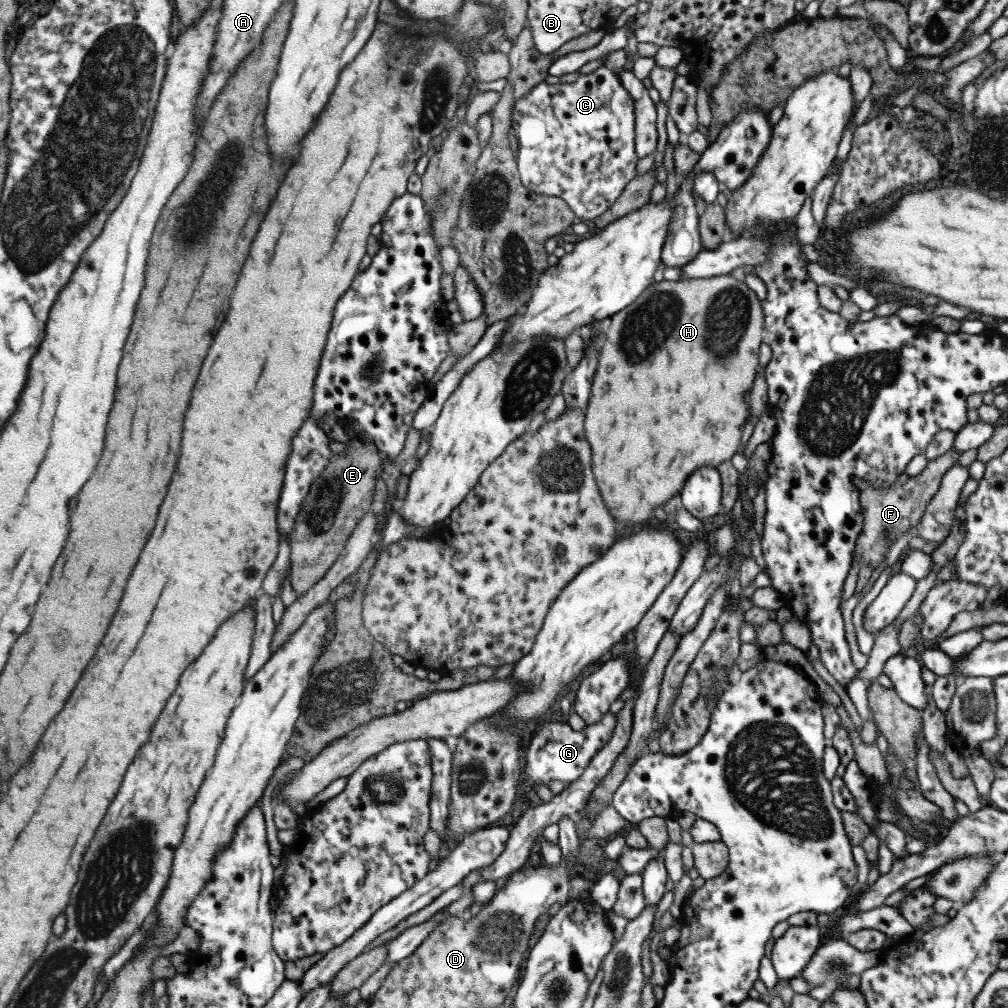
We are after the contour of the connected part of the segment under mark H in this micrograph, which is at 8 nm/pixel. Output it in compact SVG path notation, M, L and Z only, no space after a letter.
M717 275L709 278L687 278L677 281L663 279L657 283L652 282L629 306L612 314L604 322L603 339L598 350L597 368L592 376L589 394L589 404L584 410L585 440L589 440L591 450L591 472L595 476L597 488L603 496L603 502L607 504L609 514L619 520L617 530L631 528L631 526L644 525L651 518L651 508L657 504L663 504L669 500L675 492L681 490L685 478L695 469L701 466L717 468L717 464L731 460L736 455L739 447L742 429L746 424L750 413L748 404L743 400L743 394L747 396L753 386L755 367L757 366L757 352L762 342L763 313L760 300L756 294L747 288L744 281L736 280L731 275Z

